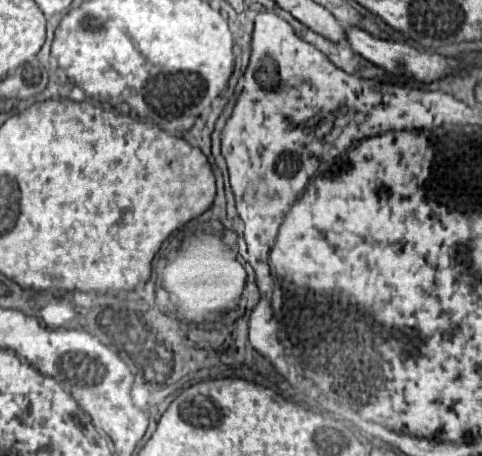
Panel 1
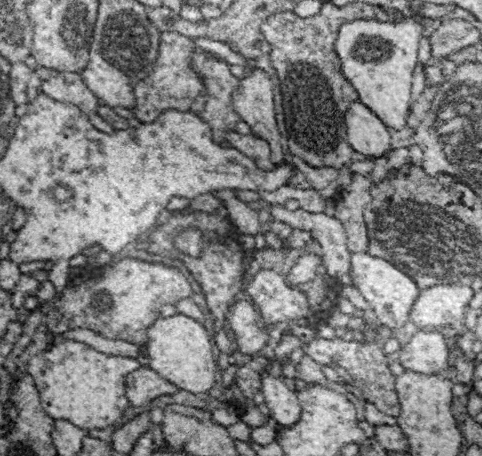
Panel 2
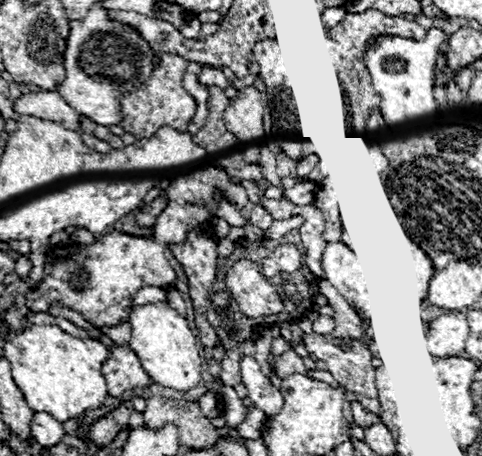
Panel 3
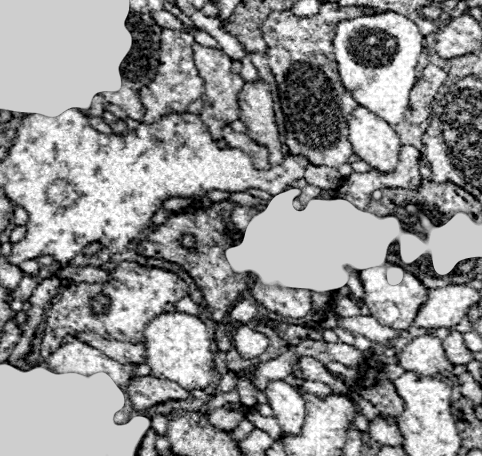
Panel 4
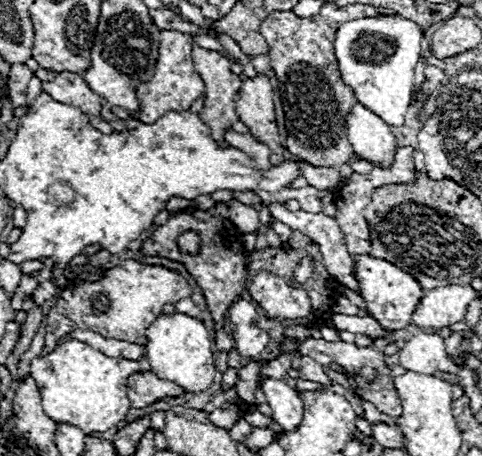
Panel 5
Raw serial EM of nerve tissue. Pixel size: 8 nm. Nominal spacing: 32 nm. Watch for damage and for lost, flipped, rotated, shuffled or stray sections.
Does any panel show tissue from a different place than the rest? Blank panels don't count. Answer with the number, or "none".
1

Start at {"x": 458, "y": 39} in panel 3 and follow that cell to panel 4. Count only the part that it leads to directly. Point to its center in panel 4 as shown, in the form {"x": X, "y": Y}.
{"x": 460, "y": 37}

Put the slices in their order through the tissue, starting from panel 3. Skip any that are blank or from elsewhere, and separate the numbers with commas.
3, 2, 5, 4

